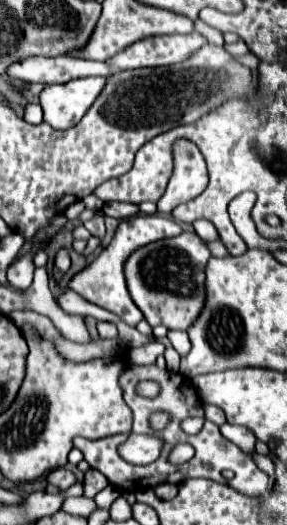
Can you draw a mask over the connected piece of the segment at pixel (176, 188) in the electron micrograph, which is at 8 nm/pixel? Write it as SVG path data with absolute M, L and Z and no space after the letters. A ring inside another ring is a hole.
M179 139L173 145L175 169L163 197L157 201L157 209L171 213L179 203L185 203L200 195L208 184L208 172L205 159L199 149L185 139Z

